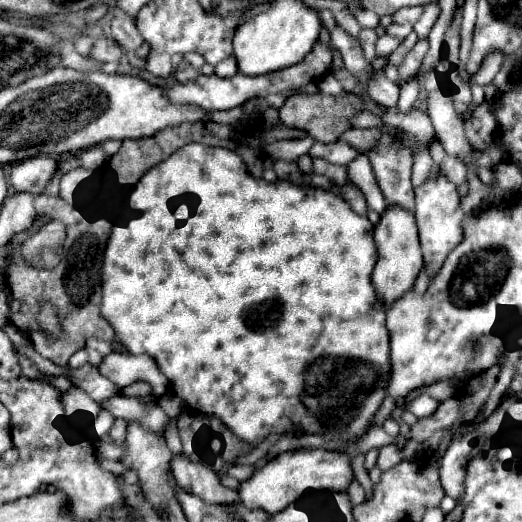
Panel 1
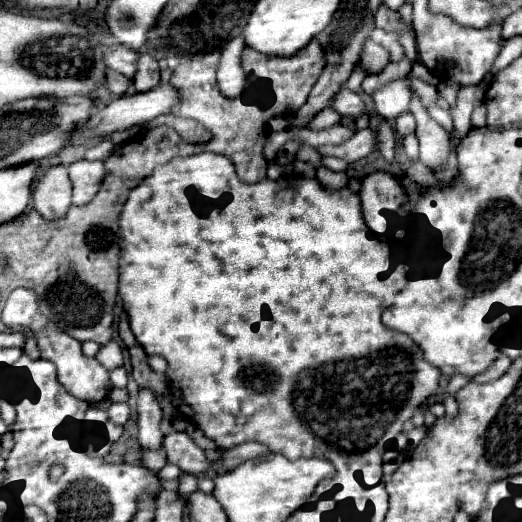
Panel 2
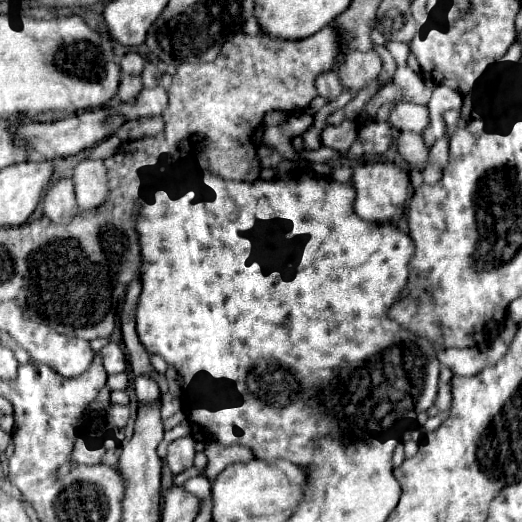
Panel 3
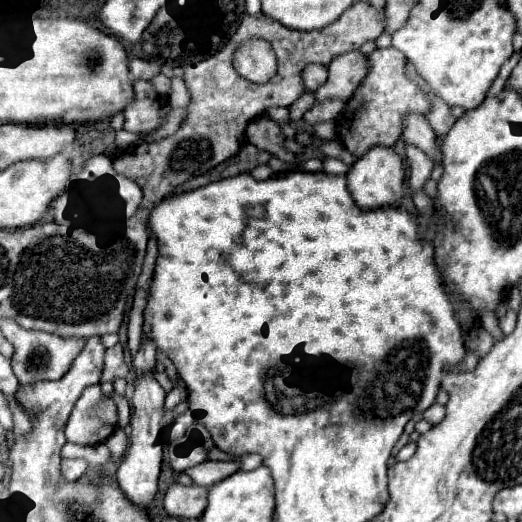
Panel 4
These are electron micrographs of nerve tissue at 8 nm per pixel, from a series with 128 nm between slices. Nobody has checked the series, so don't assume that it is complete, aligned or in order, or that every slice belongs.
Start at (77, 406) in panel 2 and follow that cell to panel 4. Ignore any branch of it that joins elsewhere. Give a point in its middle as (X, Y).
(52, 508)

